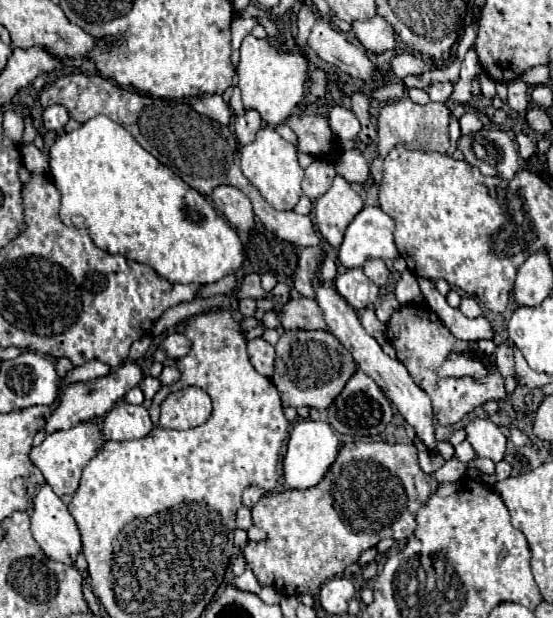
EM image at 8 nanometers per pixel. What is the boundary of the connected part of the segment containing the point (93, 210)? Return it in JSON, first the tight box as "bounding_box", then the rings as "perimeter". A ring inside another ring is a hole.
{"bounding_box":[48,115,245,285],"perimeter":[[[97,115],[77,131],[57,137],[48,158],[53,183],[61,193],[61,221],[77,229],[85,227],[97,247],[149,265],[159,277],[201,277],[201,285],[207,285],[203,277],[211,277],[211,283],[215,283],[241,267],[245,249],[227,219],[219,215],[197,189],[189,187],[179,175],[161,165],[127,129],[109,117]]]}

